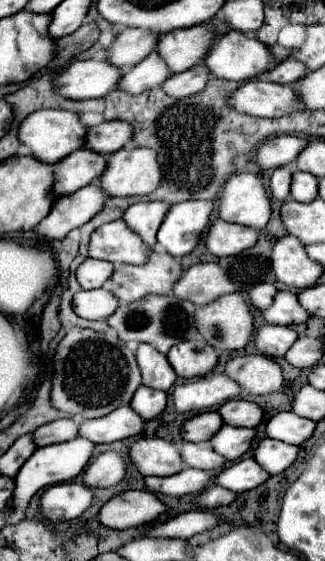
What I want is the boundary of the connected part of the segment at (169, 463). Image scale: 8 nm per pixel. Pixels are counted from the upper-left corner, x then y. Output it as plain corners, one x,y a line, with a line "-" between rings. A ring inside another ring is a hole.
159,437
149,439
137,439
129,445
129,457
133,467
141,475
175,475
183,469
183,461
179,455
179,449

